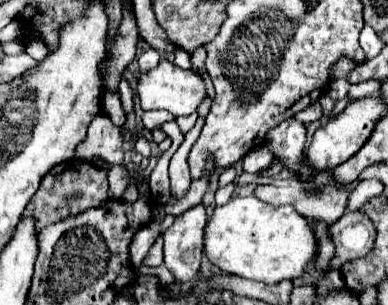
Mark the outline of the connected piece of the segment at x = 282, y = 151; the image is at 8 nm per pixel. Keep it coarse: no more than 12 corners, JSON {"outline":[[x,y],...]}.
{"outline":[[286,119],[266,145],[296,179],[310,181],[318,169],[304,153],[306,127]]}

